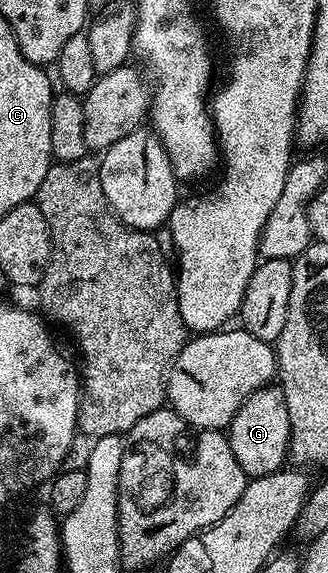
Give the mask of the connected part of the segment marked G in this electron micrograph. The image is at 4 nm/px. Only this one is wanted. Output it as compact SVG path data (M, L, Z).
M272 384L253 392L247 397L245 404L239 406L239 411L233 416L231 425L227 427L225 433L233 448L233 456L237 456L237 464L241 464L248 479L269 476L284 469L289 458L291 429L289 408L285 404L282 389Z

